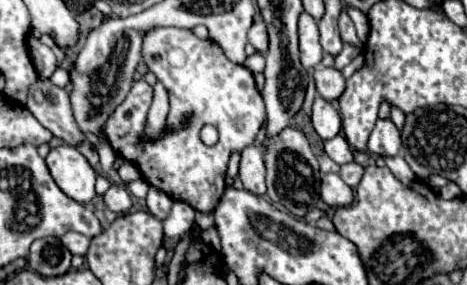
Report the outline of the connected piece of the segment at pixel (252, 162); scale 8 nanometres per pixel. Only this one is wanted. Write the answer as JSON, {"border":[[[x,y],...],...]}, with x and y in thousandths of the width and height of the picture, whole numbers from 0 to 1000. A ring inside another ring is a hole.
{"border":[[[535,509],[514,537],[514,607],[510,621],[522,642],[522,663],[540,670],[544,684],[565,684],[570,677],[570,600],[565,600],[565,565],[561,565],[565,523],[557,509]]]}

